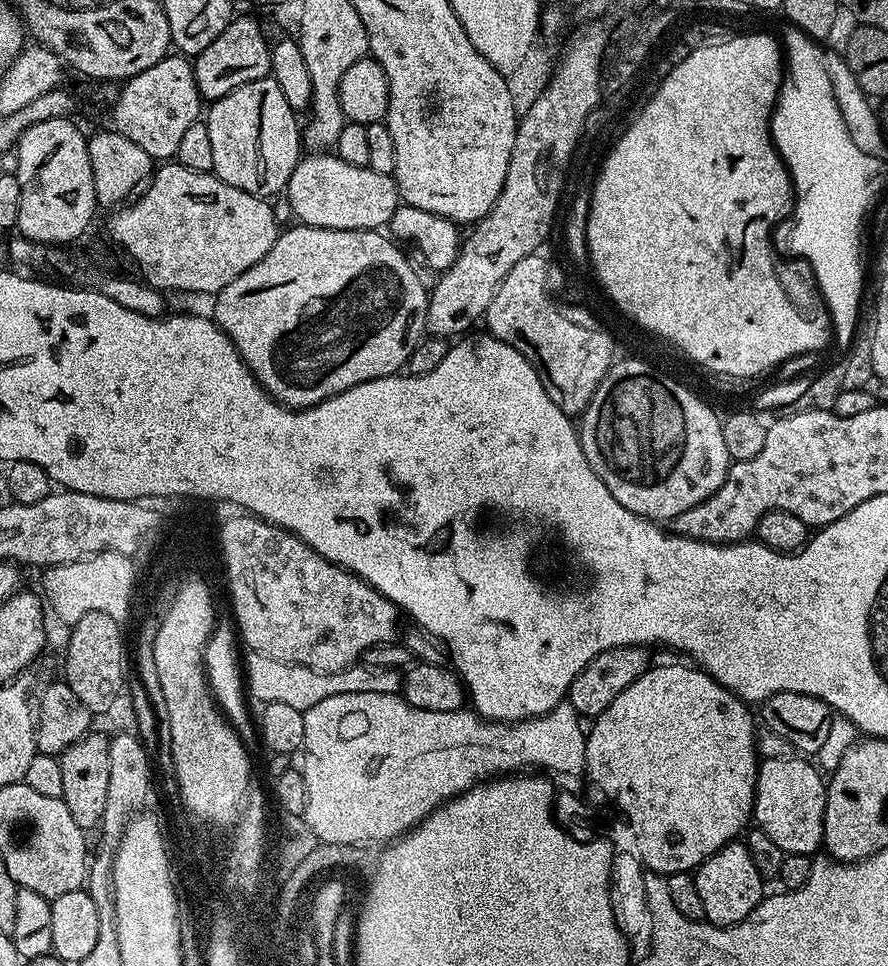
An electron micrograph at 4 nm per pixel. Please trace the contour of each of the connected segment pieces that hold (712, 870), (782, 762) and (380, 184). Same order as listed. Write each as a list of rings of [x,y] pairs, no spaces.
[[[744,842],[722,846],[695,869],[694,875],[702,897],[704,920],[719,928],[729,928],[745,920],[766,895],[766,881],[758,874],[758,866],[754,866],[754,858],[750,858],[750,850]]]
[[[787,754],[759,761],[752,820],[755,827],[762,829],[787,855],[811,857],[821,851],[827,801],[828,785],[825,777],[811,759]]]
[[[335,154],[308,155],[296,164],[286,189],[286,199],[292,207],[293,217],[301,225],[359,232],[380,230],[389,224],[394,210],[402,203],[392,176],[378,174],[367,166],[359,168]]]

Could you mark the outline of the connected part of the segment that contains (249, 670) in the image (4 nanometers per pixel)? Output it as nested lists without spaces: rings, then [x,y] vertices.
[[[252,654],[249,657],[246,660],[246,692],[252,700],[260,700],[261,705],[286,702],[286,706],[294,706],[294,710],[304,713],[310,710],[310,706],[318,706],[318,702],[334,694],[390,694],[399,693],[402,688],[399,671],[396,673],[392,668],[371,668],[365,662],[357,662],[337,672],[319,672],[301,664],[278,662],[278,658],[269,656]]]

